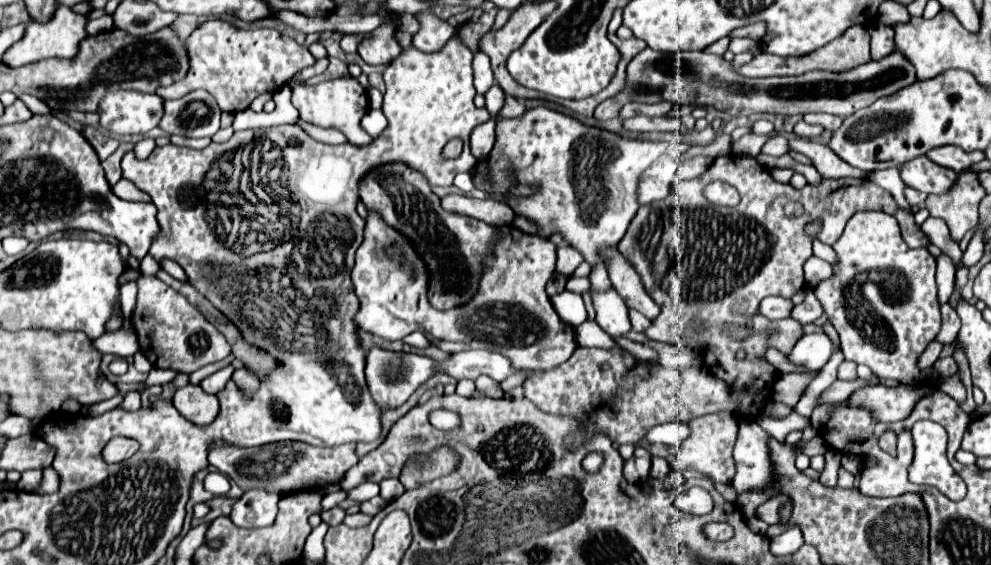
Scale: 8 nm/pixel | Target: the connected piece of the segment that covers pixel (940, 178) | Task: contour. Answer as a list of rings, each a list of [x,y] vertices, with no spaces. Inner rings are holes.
[[[926,155],[904,163],[900,167],[900,175],[906,185],[912,185],[916,191],[922,191],[926,195],[948,193],[958,179],[956,171],[928,161]]]

